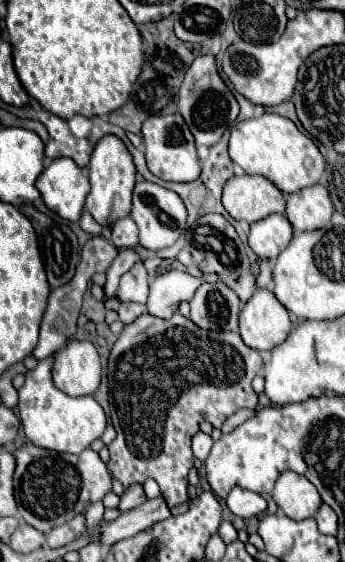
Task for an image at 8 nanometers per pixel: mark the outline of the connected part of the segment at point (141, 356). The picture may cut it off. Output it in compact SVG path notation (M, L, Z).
M145 313L125 325L109 355L109 409L117 437L107 445L111 453L107 467L113 477L125 487L155 479L169 509L183 505L187 501L187 475L195 461L191 437L199 431L201 421L209 421L213 427L221 429L223 421L237 409L255 409L257 395L251 381L261 367L263 359L255 349L243 343L239 333L201 329L181 313L175 313L171 319L159 319Z

